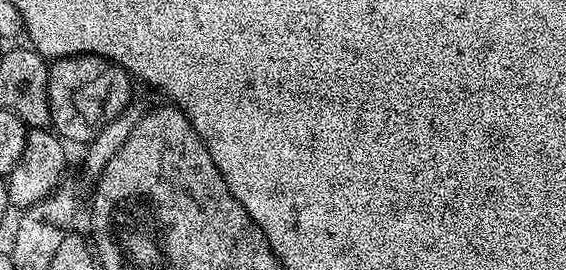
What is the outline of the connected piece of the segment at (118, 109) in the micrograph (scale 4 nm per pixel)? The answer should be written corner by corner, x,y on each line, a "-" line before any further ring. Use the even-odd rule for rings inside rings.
63,56
48,69
48,105
51,127
65,142
87,146
111,119
118,117
134,97
133,77
112,60
101,56

